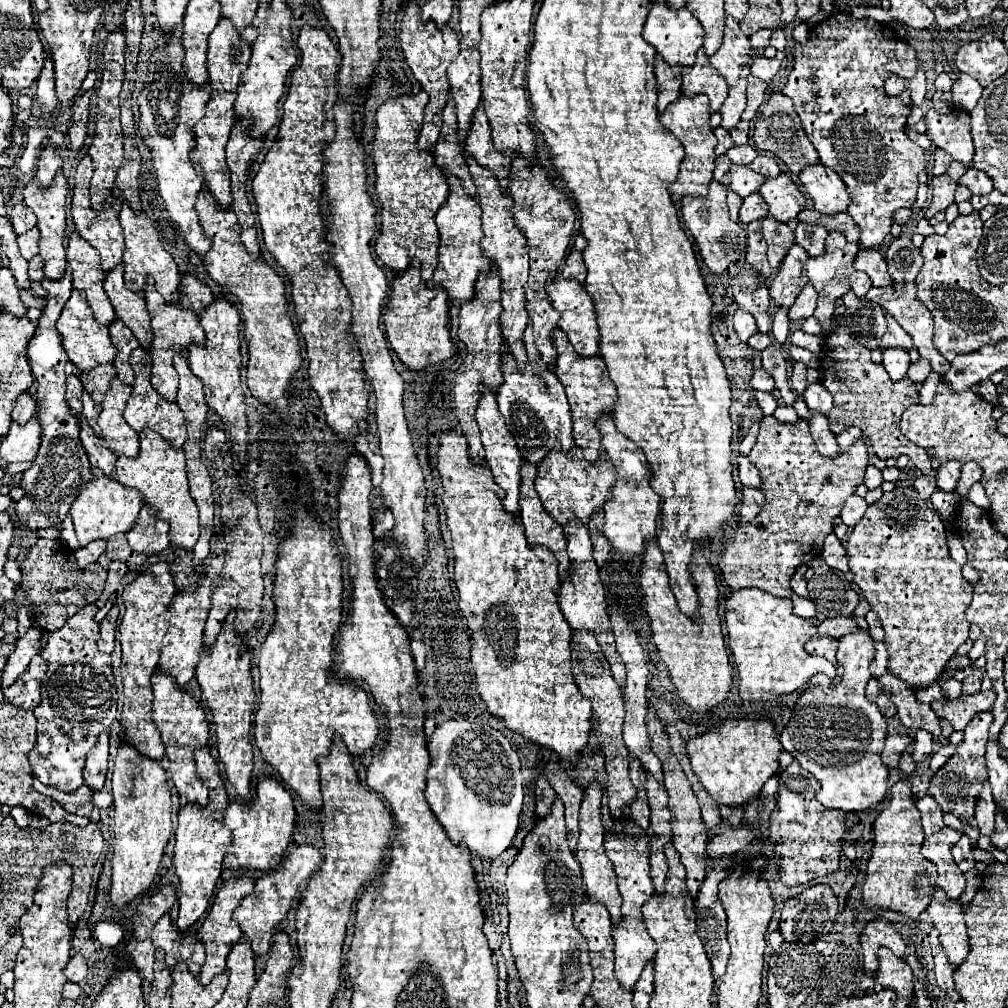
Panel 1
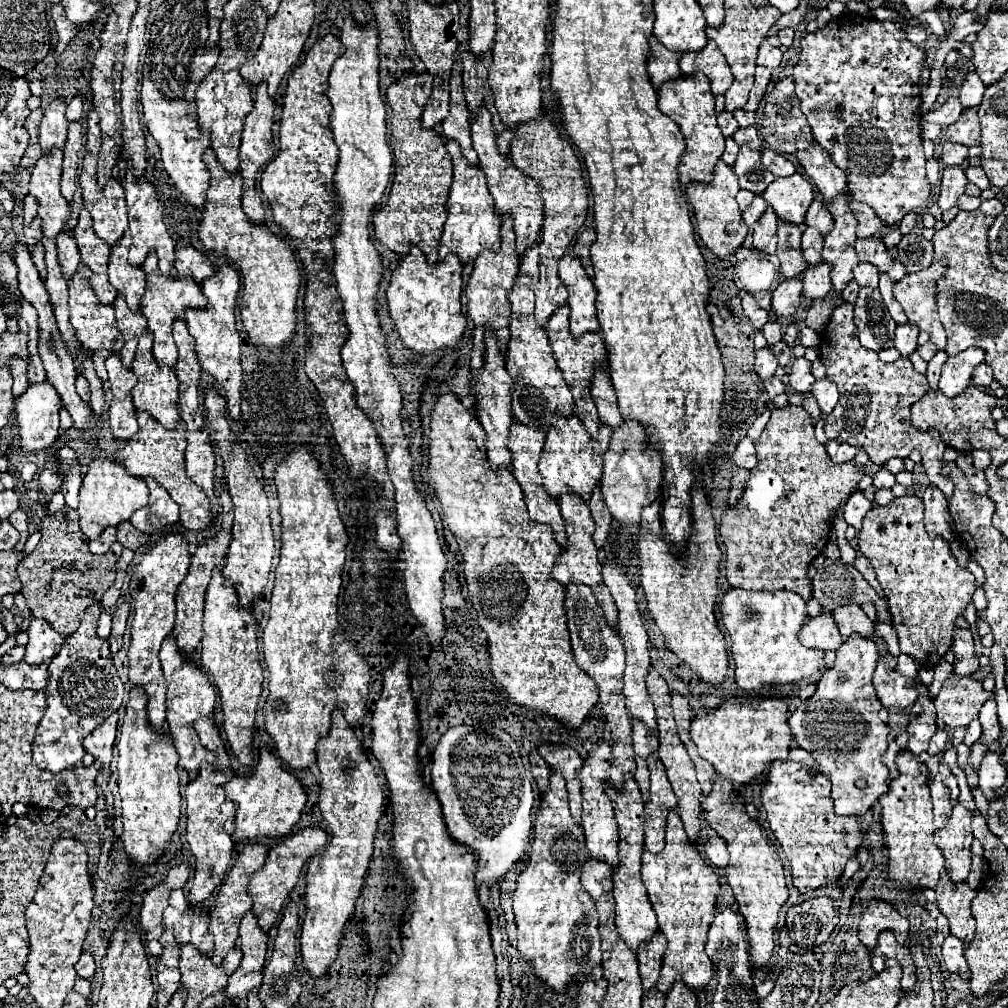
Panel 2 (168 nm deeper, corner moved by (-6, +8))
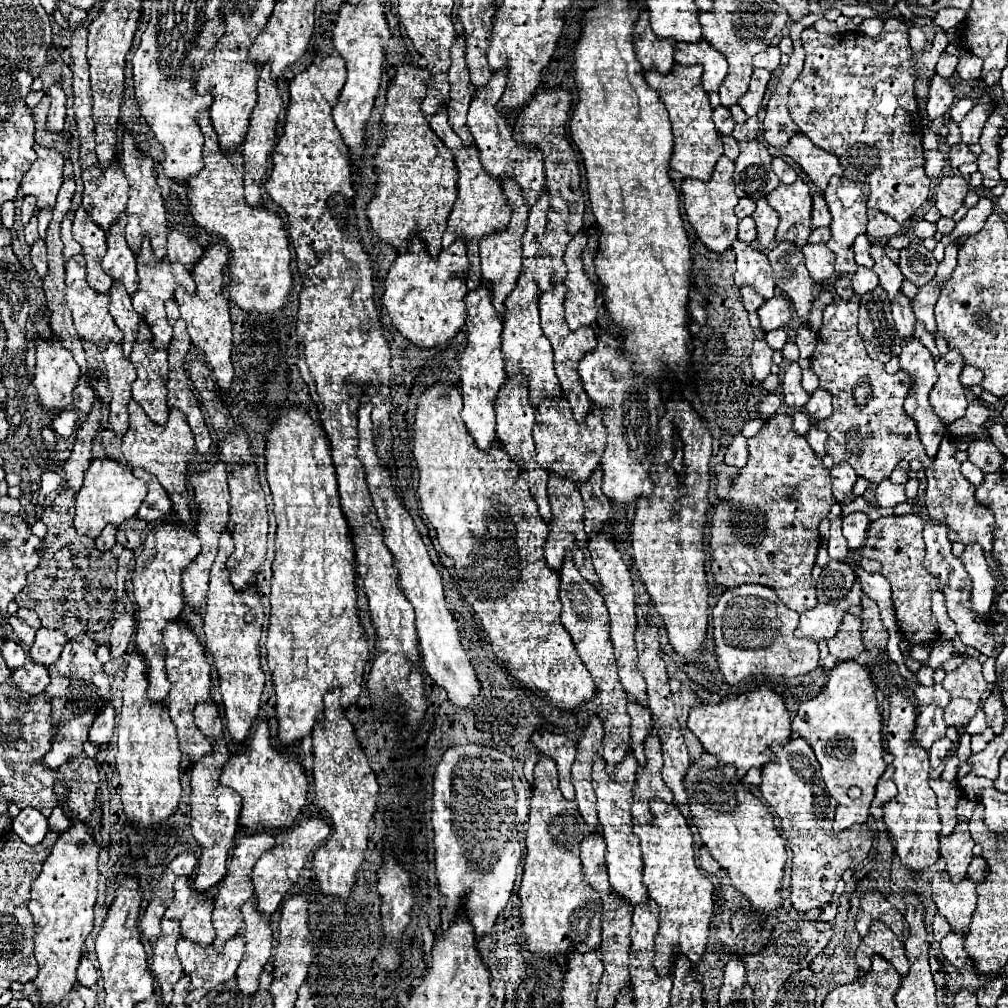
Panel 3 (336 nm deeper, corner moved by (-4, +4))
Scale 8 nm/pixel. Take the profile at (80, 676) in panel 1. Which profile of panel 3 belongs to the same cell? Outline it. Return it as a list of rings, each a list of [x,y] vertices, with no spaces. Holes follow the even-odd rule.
[[[82,633],[80,637],[70,639],[64,645],[60,661],[48,667],[50,683],[46,693],[52,699],[52,723],[54,723],[54,739],[50,751],[42,757],[42,763],[50,769],[58,769],[70,757],[82,753],[82,745],[88,737],[88,729],[94,719],[102,713],[102,709],[110,703],[110,677],[104,673],[102,663],[96,659],[96,643],[90,633]]]

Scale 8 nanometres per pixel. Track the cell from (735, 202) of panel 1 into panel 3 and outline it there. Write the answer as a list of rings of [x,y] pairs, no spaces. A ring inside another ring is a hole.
[[[744,197],[744,199],[740,199],[740,203],[736,205],[736,215],[742,219],[742,217],[746,217],[746,215],[752,215],[754,209],[756,209],[756,201],[750,199],[750,197]]]

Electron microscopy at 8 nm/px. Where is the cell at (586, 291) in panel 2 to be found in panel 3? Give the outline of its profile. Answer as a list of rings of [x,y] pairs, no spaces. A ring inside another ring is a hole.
[[[578,233],[566,247],[564,263],[568,267],[566,285],[566,323],[572,331],[578,327],[588,327],[596,321],[596,285],[586,277],[582,269],[582,251],[586,245],[586,235]]]

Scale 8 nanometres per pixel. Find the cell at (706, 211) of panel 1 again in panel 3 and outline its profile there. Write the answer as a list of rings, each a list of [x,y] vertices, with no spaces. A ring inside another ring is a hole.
[[[722,155],[716,163],[716,169],[714,169],[710,181],[698,181],[698,179],[682,181],[686,215],[692,223],[692,227],[696,229],[698,239],[716,253],[724,253],[736,241],[736,233],[738,233],[738,217],[734,213],[738,197],[734,193],[734,177],[732,175],[734,175],[734,163]]]

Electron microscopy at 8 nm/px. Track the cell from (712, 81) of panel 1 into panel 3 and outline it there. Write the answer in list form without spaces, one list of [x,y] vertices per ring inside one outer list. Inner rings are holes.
[[[704,39],[698,43],[676,43],[674,59],[680,65],[698,63],[704,67],[702,87],[706,89],[706,93],[718,91],[726,77],[726,71],[728,71],[728,63],[726,63],[724,55],[720,51],[716,51],[714,47],[710,47]]]

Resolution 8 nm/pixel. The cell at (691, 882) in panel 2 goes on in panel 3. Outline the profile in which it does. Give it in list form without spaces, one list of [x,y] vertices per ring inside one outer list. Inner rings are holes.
[[[660,799],[650,801],[654,821],[640,825],[634,821],[634,833],[640,837],[642,861],[644,861],[644,885],[652,901],[660,909],[660,929],[656,937],[654,967],[660,977],[672,973],[674,961],[684,955],[696,967],[706,951],[706,941],[710,933],[710,917],[714,911],[714,885],[708,877],[700,873],[694,857],[694,843],[688,821],[684,813],[674,803],[664,803]]]

